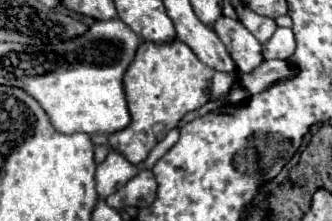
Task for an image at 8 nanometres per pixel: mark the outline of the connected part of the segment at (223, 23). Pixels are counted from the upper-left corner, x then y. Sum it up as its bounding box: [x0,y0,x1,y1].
[212,16,264,74]

